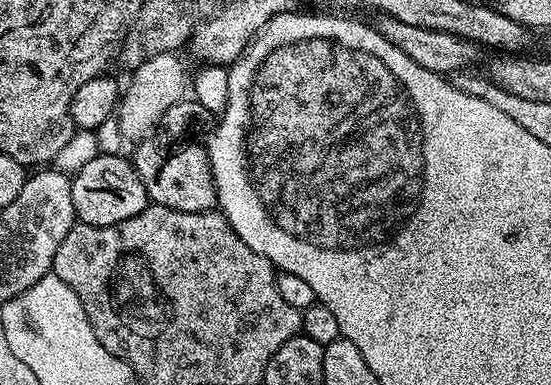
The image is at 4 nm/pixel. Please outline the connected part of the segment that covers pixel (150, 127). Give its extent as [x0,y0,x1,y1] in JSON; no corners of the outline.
[116,51,188,143]

